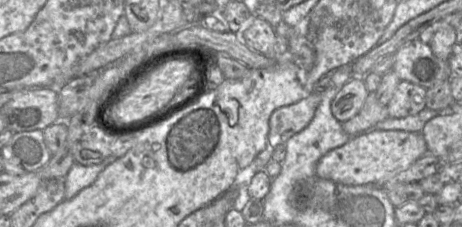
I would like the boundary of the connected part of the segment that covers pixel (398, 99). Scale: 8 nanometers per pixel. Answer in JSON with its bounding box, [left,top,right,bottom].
[387,81,427,118]

